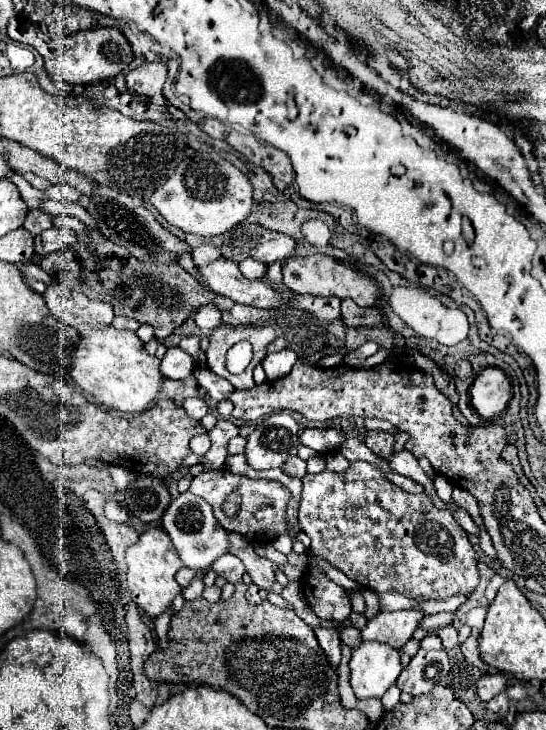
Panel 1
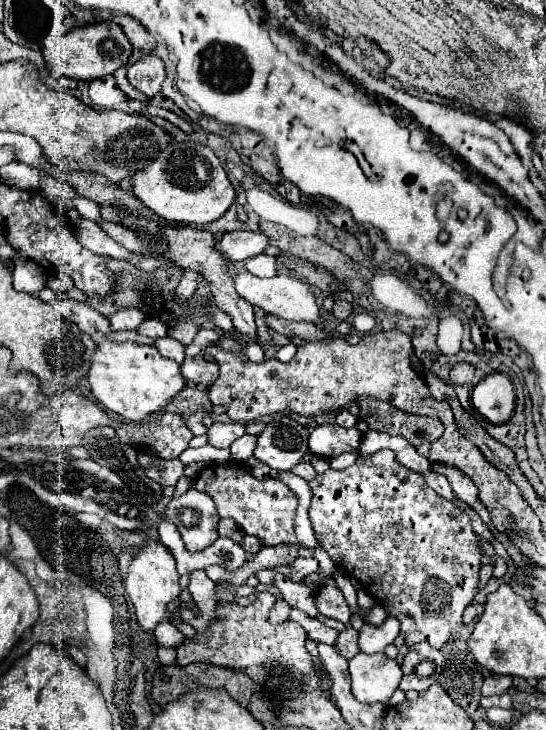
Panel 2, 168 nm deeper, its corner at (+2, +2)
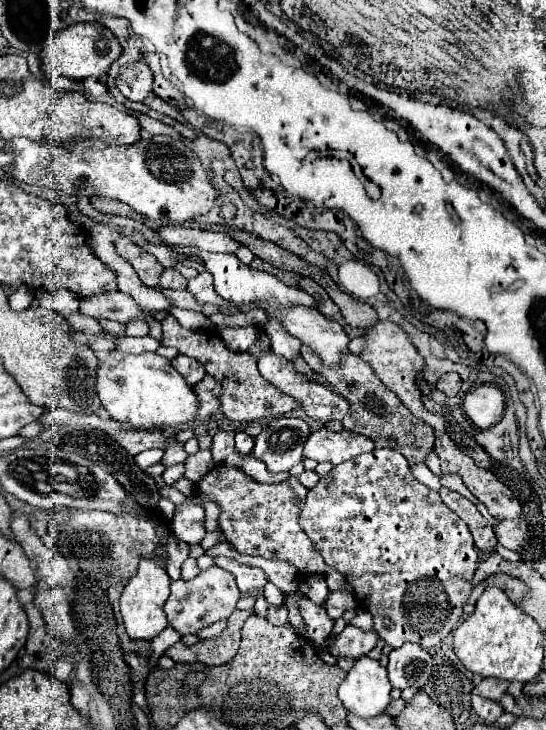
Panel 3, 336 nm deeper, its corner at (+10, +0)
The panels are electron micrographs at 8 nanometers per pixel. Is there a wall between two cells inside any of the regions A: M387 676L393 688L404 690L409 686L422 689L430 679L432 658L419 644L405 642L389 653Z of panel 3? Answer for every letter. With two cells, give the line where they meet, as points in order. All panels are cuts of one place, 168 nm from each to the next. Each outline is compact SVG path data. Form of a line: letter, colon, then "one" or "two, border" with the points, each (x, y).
A: one

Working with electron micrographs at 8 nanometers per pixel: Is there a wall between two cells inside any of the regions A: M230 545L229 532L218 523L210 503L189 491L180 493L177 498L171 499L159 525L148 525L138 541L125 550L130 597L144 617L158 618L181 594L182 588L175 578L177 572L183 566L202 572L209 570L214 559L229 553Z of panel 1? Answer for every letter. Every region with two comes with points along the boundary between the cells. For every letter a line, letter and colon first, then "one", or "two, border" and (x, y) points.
A: two, border (159, 524), (167, 533), (184, 565)

